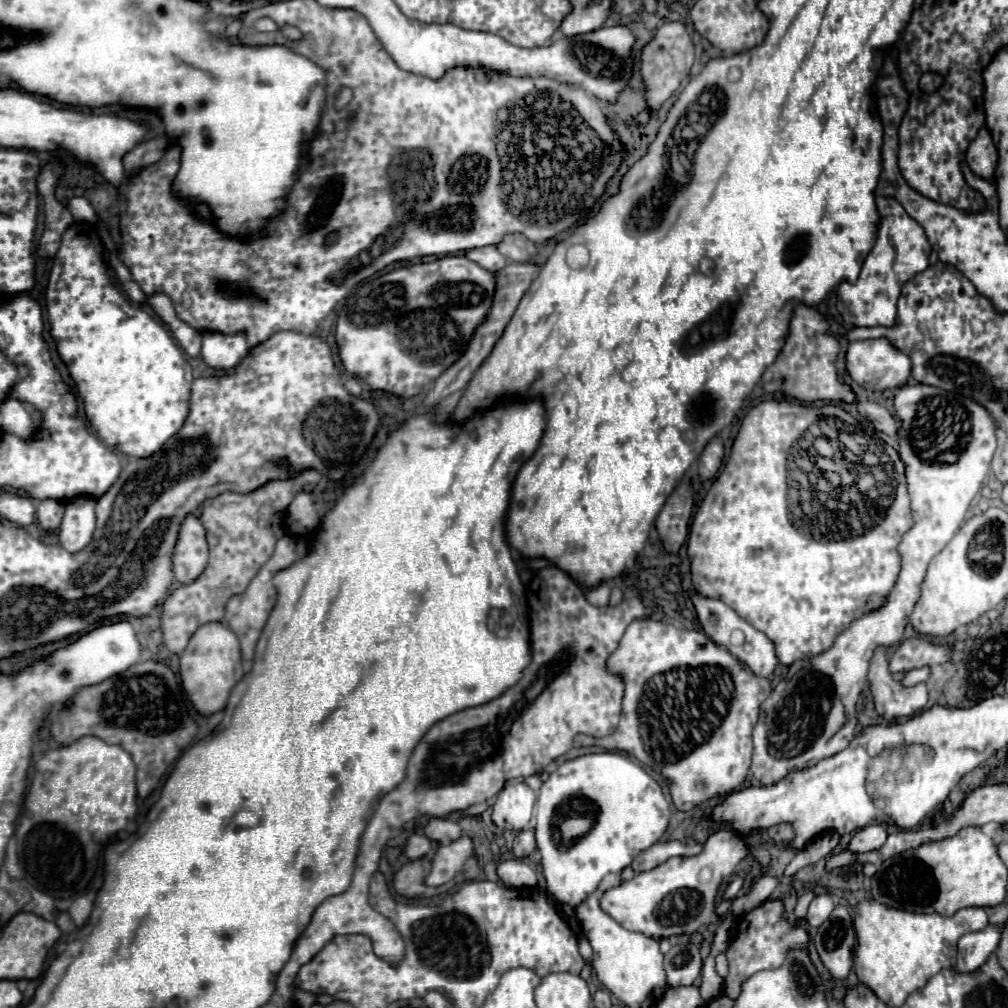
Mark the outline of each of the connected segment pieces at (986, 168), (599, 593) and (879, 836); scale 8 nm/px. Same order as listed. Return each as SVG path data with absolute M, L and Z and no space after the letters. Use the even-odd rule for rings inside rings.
M986 127L980 129L978 137L970 143L970 147L966 151L966 161L968 161L968 167L974 171L974 175L978 175L980 179L986 179L986 181L994 181L998 151L996 151L996 145L992 143L992 137Z
M600 583L598 587L594 587L594 589L590 589L590 591L584 591L584 593L586 593L586 599L588 599L592 605L604 607L604 605L608 605L610 585L608 585L608 583Z
M868 825L868 827L860 829L858 833L854 833L854 837L848 843L848 849L854 851L854 853L874 851L874 849L880 849L884 845L886 837L888 837L886 827L882 827L882 825Z

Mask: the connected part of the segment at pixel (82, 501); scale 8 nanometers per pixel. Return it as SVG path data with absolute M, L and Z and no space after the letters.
M88 495L74 497L64 505L64 517L60 523L58 537L66 551L78 553L92 541L94 527L96 527L94 505L96 499Z

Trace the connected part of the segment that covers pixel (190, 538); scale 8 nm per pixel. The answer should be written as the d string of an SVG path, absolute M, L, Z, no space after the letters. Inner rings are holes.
M188 515L184 519L172 561L176 581L182 585L196 581L204 571L208 563L208 541L206 531L196 515Z

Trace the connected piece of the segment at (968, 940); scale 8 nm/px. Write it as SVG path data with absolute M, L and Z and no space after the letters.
M988 925L984 931L968 933L958 941L958 961L954 965L954 971L958 973L972 973L976 971L990 953L996 951L1000 943L1000 927Z

